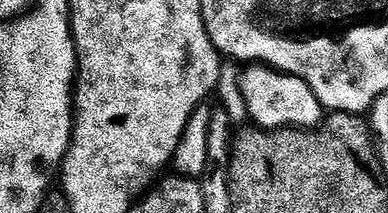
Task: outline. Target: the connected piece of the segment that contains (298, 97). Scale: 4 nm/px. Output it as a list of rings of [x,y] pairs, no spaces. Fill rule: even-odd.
[[[252,63],[240,77],[240,93],[244,96],[244,105],[253,117],[255,124],[262,129],[315,129],[324,120],[326,113],[314,91],[301,77],[292,77],[289,73],[280,73],[259,63]]]

